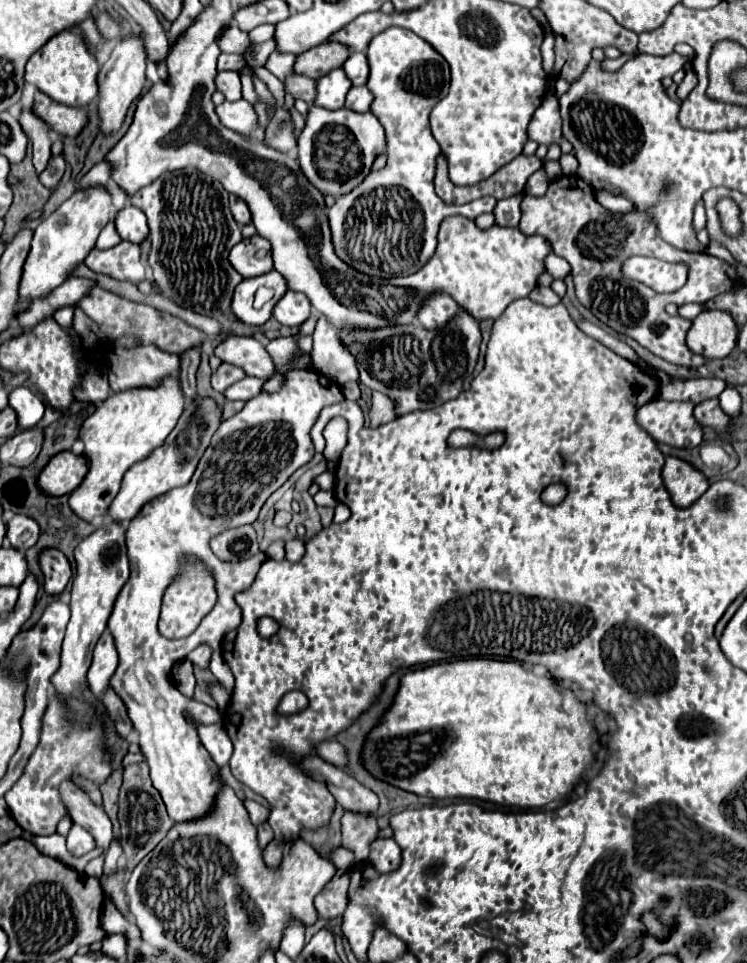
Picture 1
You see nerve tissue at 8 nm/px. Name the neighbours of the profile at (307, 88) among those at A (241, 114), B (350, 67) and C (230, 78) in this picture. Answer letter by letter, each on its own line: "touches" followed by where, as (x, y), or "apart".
A: apart
B: apart
C: apart

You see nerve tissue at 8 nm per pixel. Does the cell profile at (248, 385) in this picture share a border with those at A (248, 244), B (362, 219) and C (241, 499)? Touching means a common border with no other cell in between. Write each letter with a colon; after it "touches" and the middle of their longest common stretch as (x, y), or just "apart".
A: apart
B: apart
C: touches (253, 397)

